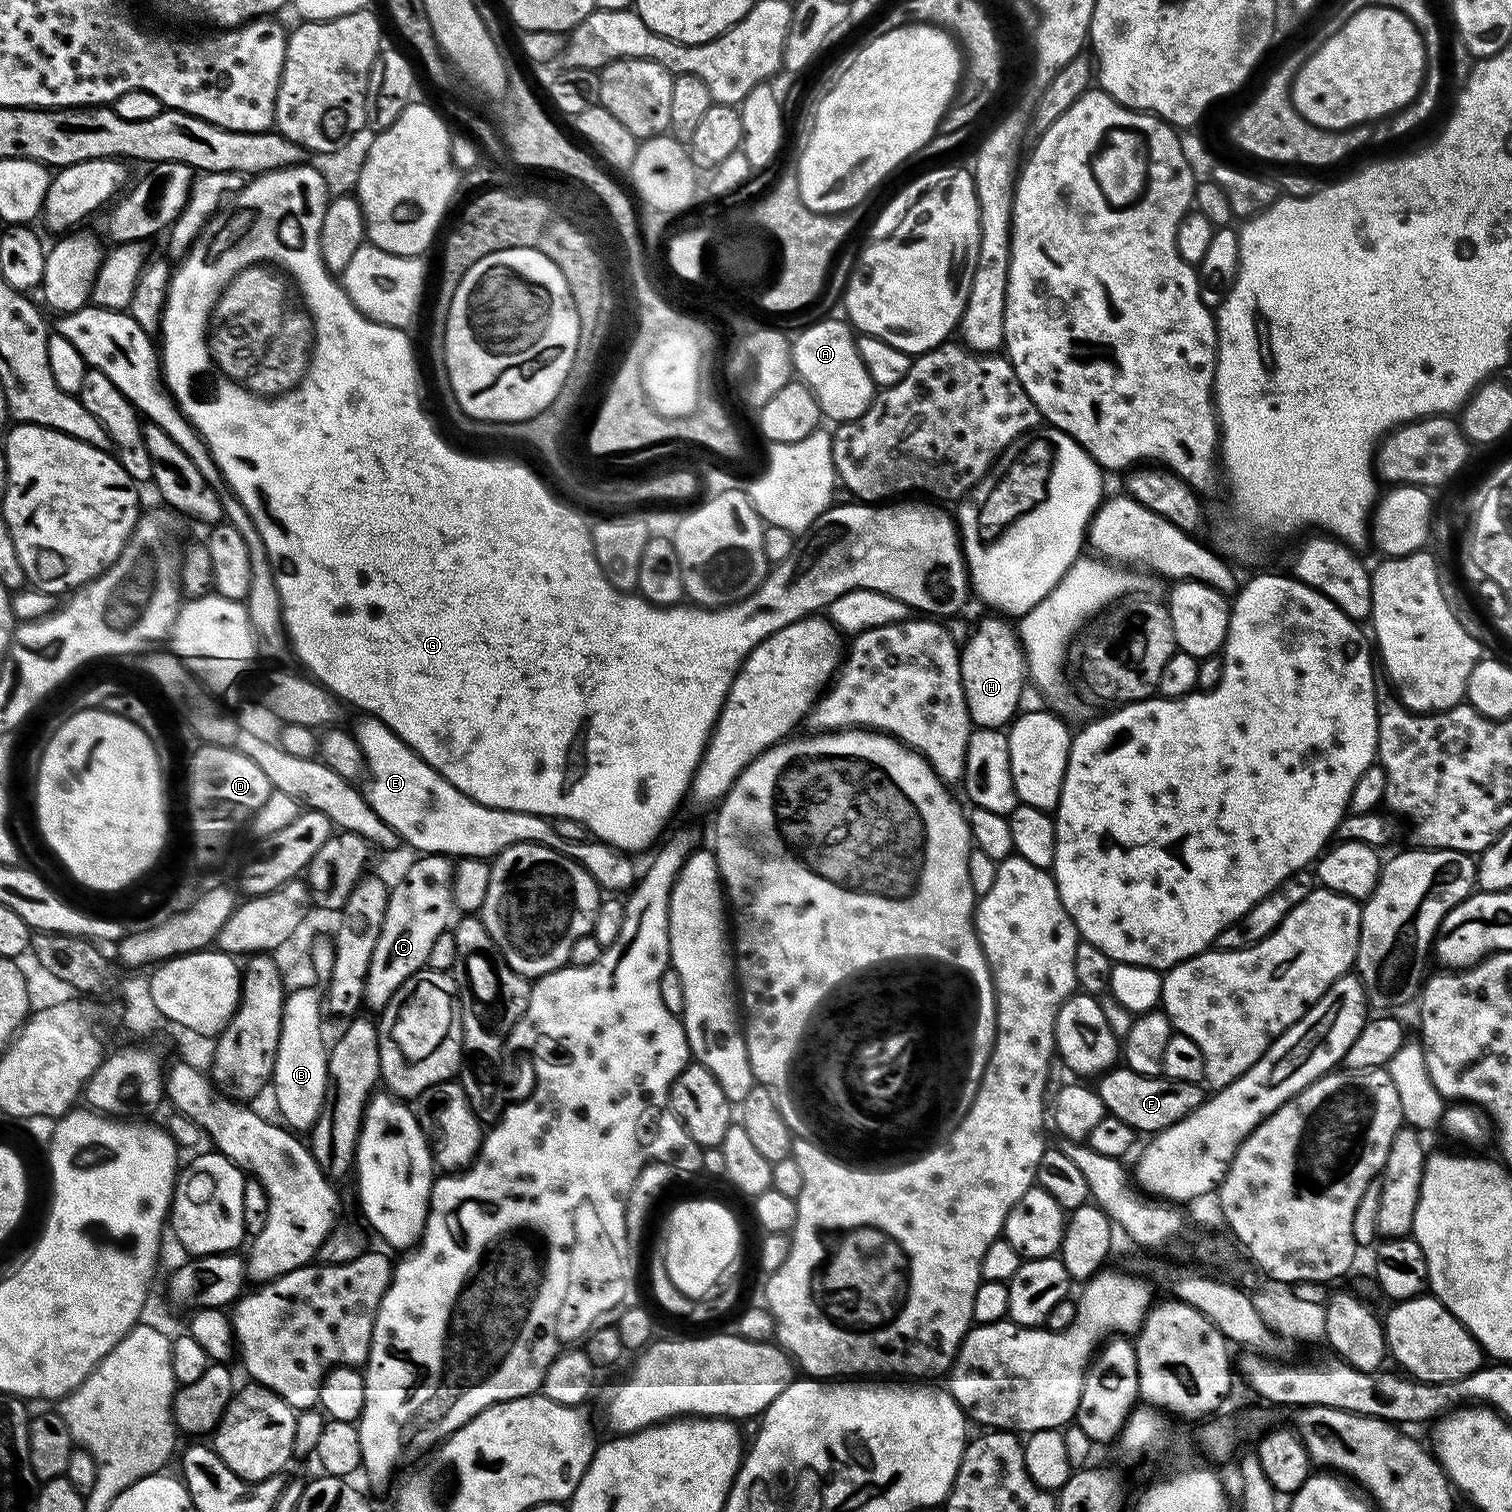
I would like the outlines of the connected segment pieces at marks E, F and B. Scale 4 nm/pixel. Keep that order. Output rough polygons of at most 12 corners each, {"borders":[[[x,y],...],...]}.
{"borders":[[[383,720],[354,727],[364,799],[420,854],[493,859],[542,843],[543,816],[470,799]],[[1109,1068],[1095,1081],[1105,1113],[1136,1134],[1198,1110],[1200,1084]],[[296,988],[271,1087],[279,1119],[311,1129],[328,1089],[322,996]]]}

